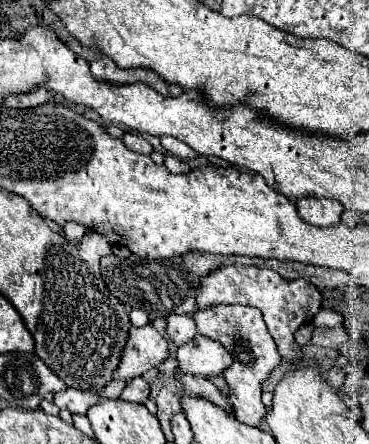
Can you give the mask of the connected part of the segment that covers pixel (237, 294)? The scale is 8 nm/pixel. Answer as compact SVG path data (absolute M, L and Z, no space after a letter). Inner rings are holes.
M232 264L218 270L212 270L208 276L200 278L200 288L196 296L198 308L210 308L212 304L248 304L256 306L264 314L264 322L278 346L278 352L282 354L282 360L296 360L302 358L300 346L294 342L294 332L310 322L316 312L320 310L322 296L314 284L308 284L308 280L296 278L296 280L284 280L272 270L260 270L256 266L242 266Z

